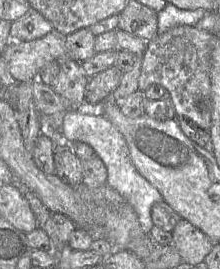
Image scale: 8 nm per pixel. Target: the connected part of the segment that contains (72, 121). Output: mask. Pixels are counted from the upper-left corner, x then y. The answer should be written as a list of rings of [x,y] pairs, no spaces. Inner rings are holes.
[[[89,108],[86,110],[67,110],[63,113],[62,140],[68,144],[84,142],[94,149],[95,154],[101,158],[107,168],[107,185],[117,191],[133,207],[142,229],[145,233],[150,234],[150,231],[154,226],[151,218],[151,208],[155,203],[162,202],[164,199],[159,191],[136,170],[131,161],[129,148],[124,136],[109,120],[98,112],[89,111],[88,109]]]

